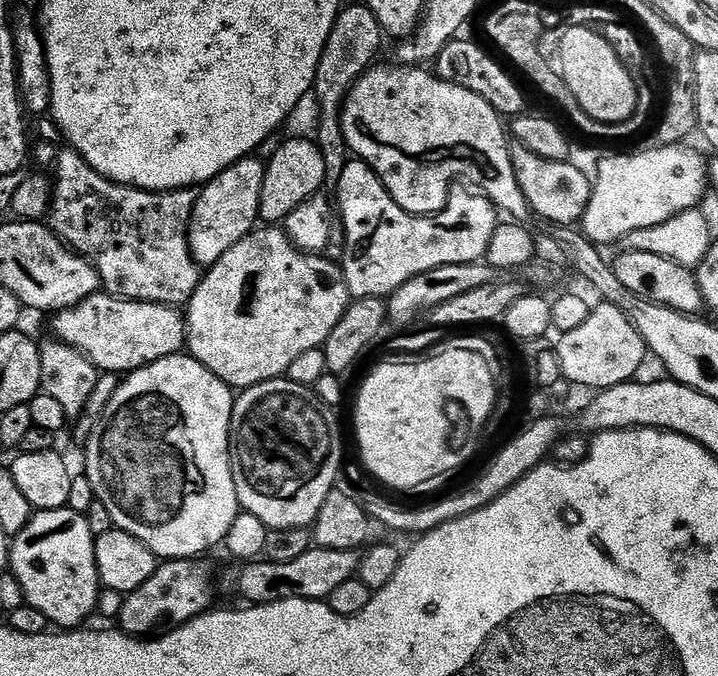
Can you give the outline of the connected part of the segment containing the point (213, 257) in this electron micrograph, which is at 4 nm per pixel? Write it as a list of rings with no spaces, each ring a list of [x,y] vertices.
[[[256,159],[239,160],[203,185],[202,193],[196,201],[196,213],[188,238],[192,246],[192,256],[195,257],[197,264],[216,264],[218,258],[222,258],[222,254],[230,250],[230,246],[238,246],[238,242],[242,242],[242,238],[246,238],[257,227],[266,164],[263,159]]]

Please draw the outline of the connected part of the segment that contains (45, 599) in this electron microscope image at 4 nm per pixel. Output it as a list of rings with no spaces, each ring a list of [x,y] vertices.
[[[65,506],[45,512],[37,511],[29,524],[11,541],[10,572],[21,584],[26,603],[42,610],[42,614],[46,614],[49,625],[57,629],[79,629],[83,625],[80,623],[91,612],[97,611],[102,585],[96,565],[96,538],[97,536],[90,530],[87,515]]]

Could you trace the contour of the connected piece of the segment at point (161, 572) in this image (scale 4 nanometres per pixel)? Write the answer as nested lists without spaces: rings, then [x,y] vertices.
[[[199,559],[169,560],[161,563],[156,572],[138,590],[127,593],[118,619],[119,631],[128,636],[148,638],[155,628],[163,624],[179,626],[188,624],[194,618],[203,616],[213,607],[212,604],[212,568],[208,564],[200,564]]]

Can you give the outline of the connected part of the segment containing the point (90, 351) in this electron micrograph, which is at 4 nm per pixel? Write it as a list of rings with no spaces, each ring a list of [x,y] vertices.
[[[97,294],[86,298],[78,306],[67,308],[51,317],[55,339],[74,346],[88,357],[101,373],[127,374],[167,356],[183,353],[188,339],[186,316],[179,307],[171,304],[151,304],[141,300],[126,300],[111,294]]]

